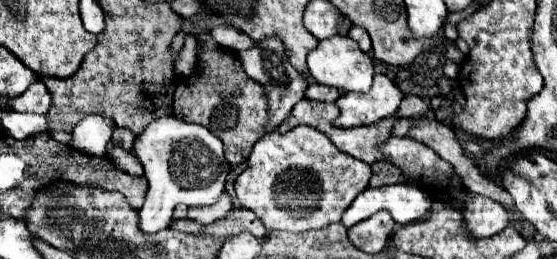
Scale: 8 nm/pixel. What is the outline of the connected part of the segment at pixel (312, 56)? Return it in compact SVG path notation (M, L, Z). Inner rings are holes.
M333 35L331 39L319 41L319 45L307 55L307 65L309 65L309 73L311 77L327 87L335 87L339 91L369 91L371 81L373 81L373 59L363 53L359 49L359 45L351 39L351 37L343 37L343 35Z

